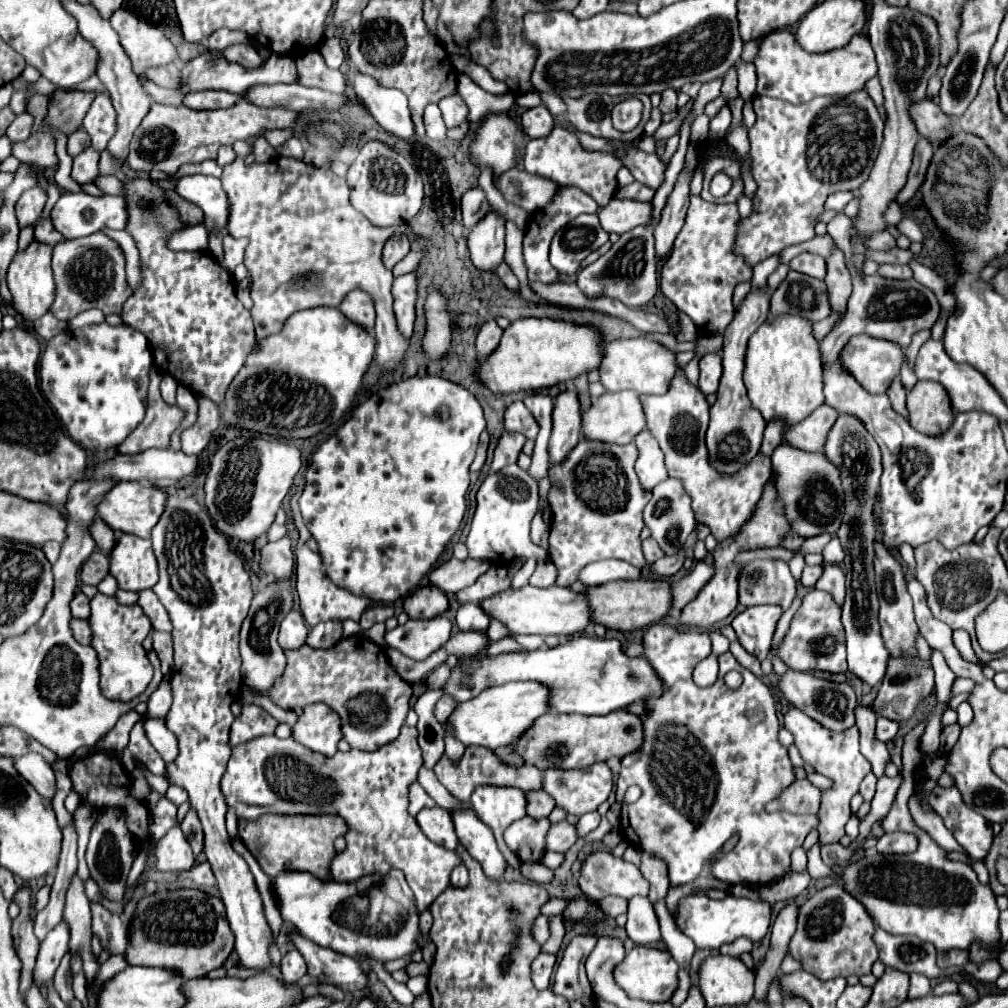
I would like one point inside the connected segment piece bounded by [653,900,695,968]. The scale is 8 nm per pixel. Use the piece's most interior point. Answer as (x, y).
(681, 946)

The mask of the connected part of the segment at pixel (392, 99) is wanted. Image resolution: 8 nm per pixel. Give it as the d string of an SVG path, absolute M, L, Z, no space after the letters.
M353 72L353 88L359 100L367 104L371 116L391 134L403 140L413 138L413 122L407 108L407 98L399 90L383 88L373 76Z

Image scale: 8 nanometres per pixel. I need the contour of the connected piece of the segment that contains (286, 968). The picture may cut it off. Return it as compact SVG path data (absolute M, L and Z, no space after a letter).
M299 950L287 952L283 956L279 968L281 968L283 980L289 984L295 984L303 974L307 974L307 964L305 964L305 958L299 954Z

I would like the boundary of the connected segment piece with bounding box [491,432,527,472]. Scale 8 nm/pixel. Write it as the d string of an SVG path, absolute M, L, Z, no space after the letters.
M503 432L497 448L495 448L495 456L493 456L493 464L491 464L491 472L497 472L509 464L517 462L517 456L525 444L525 436L517 434L517 432Z

